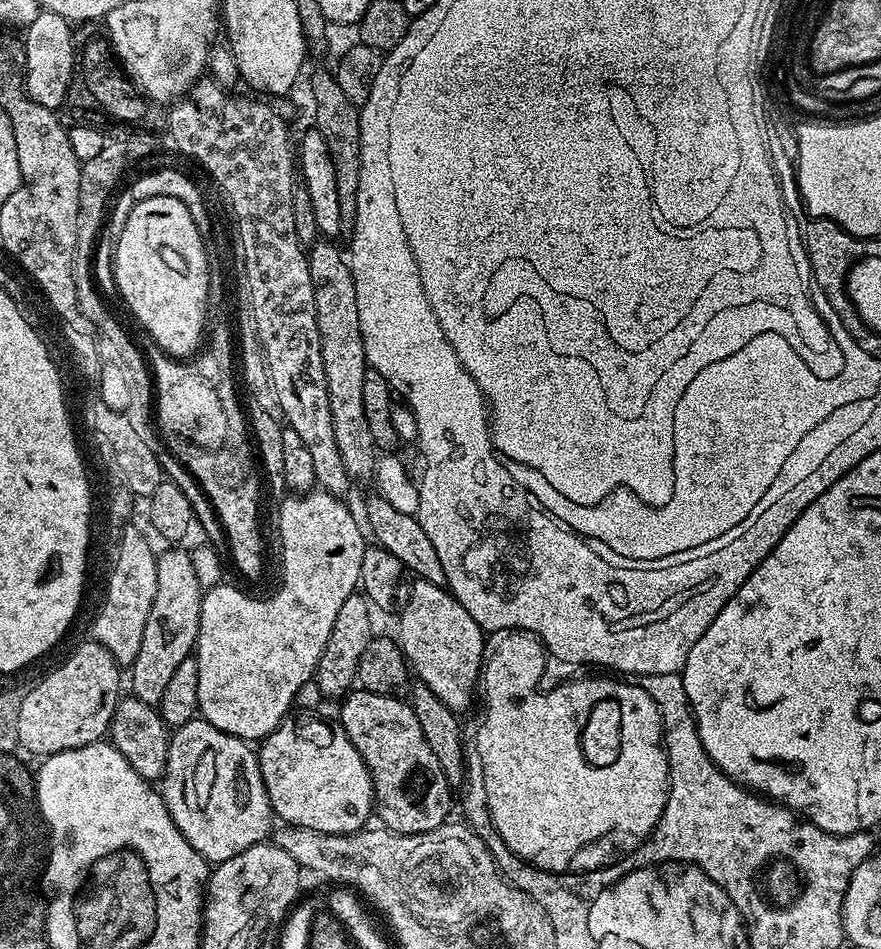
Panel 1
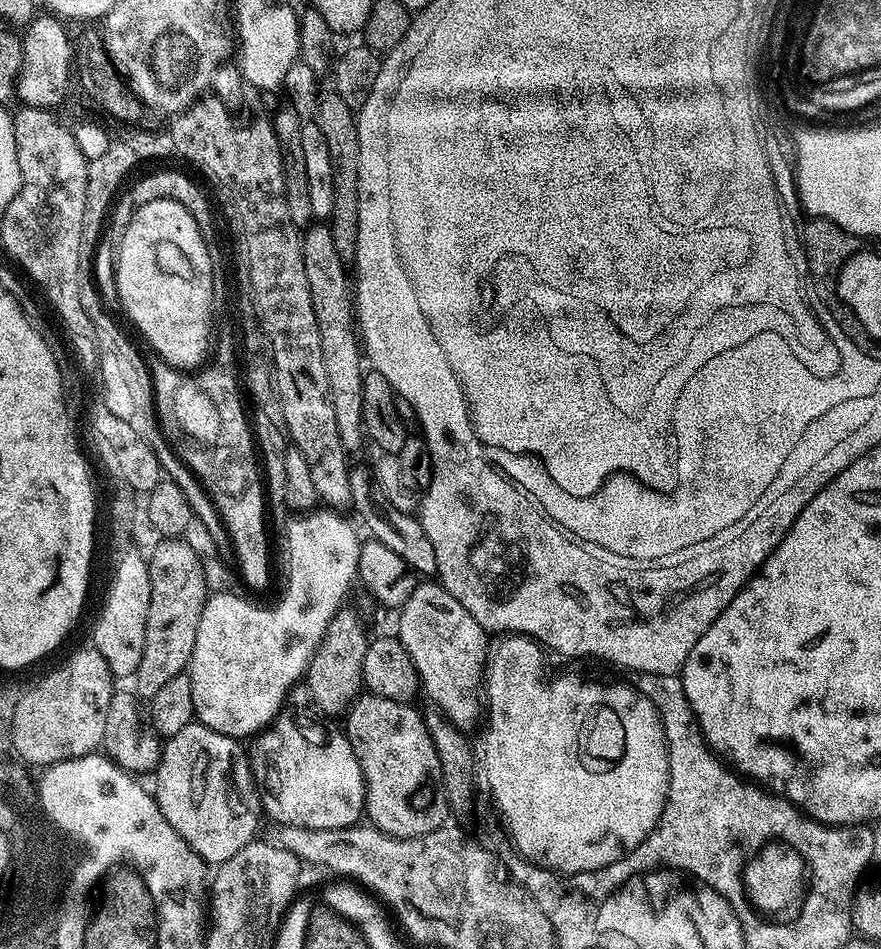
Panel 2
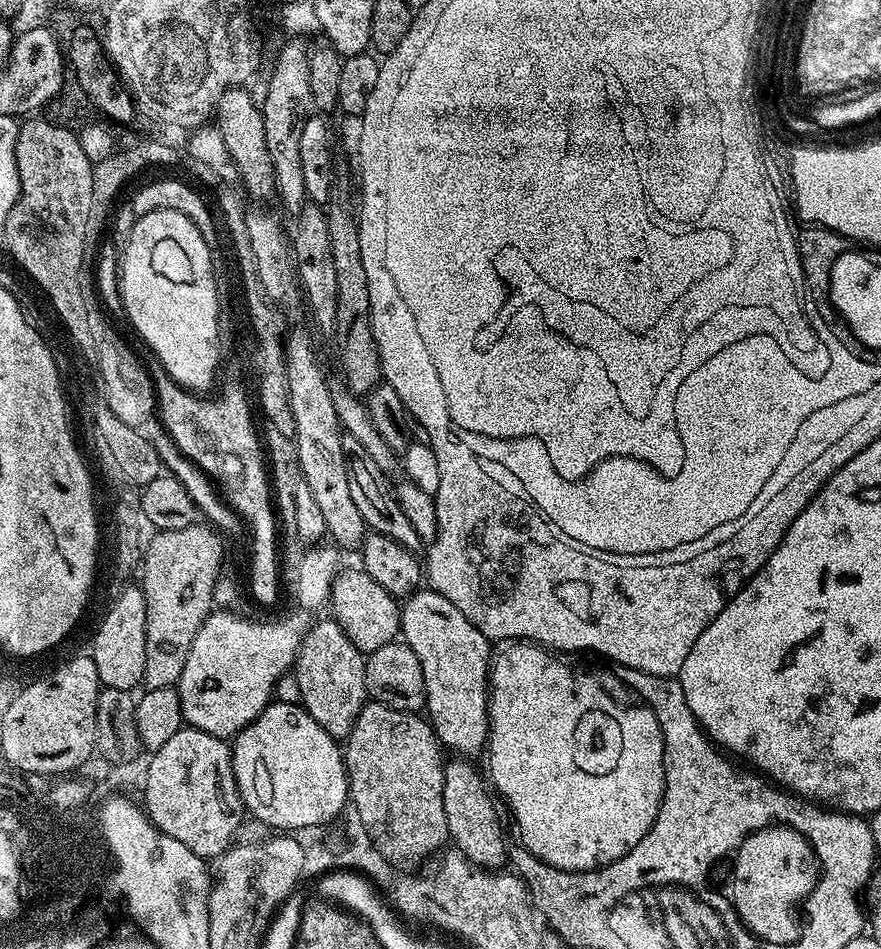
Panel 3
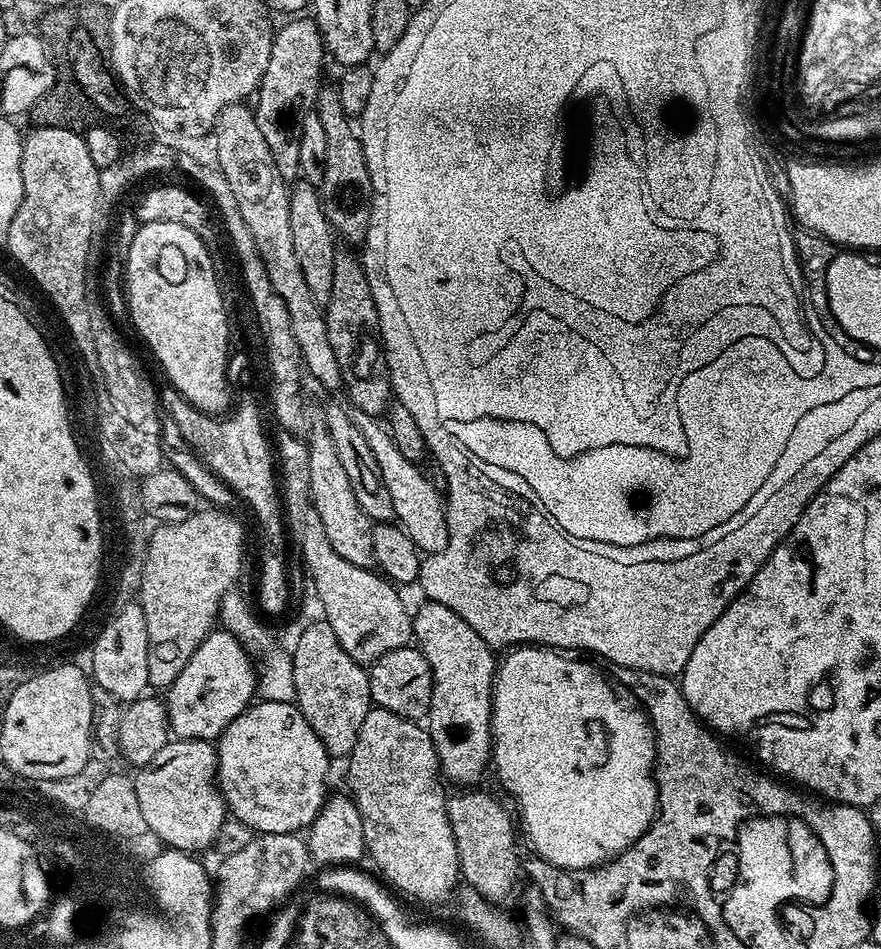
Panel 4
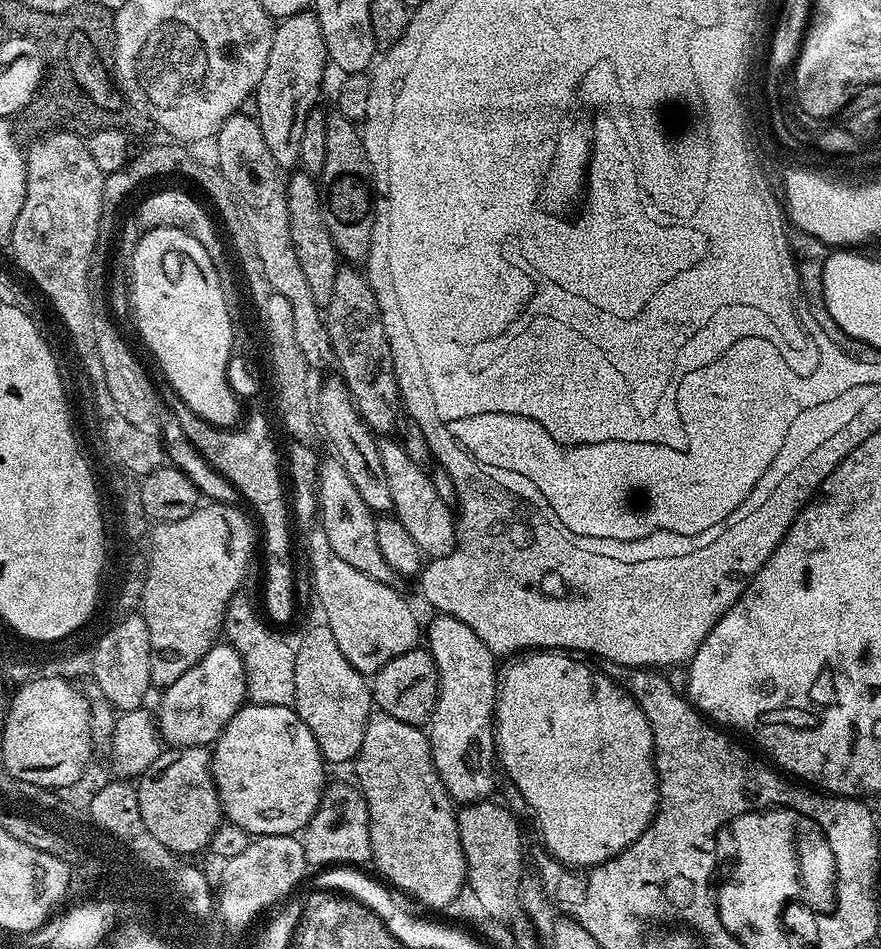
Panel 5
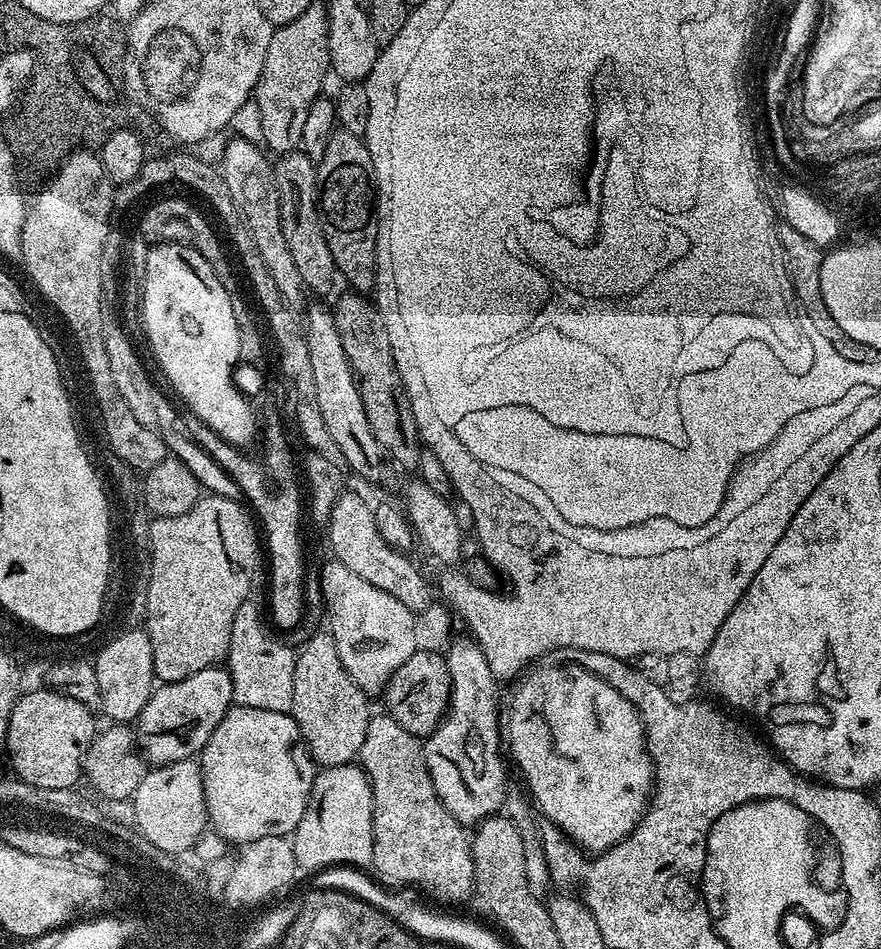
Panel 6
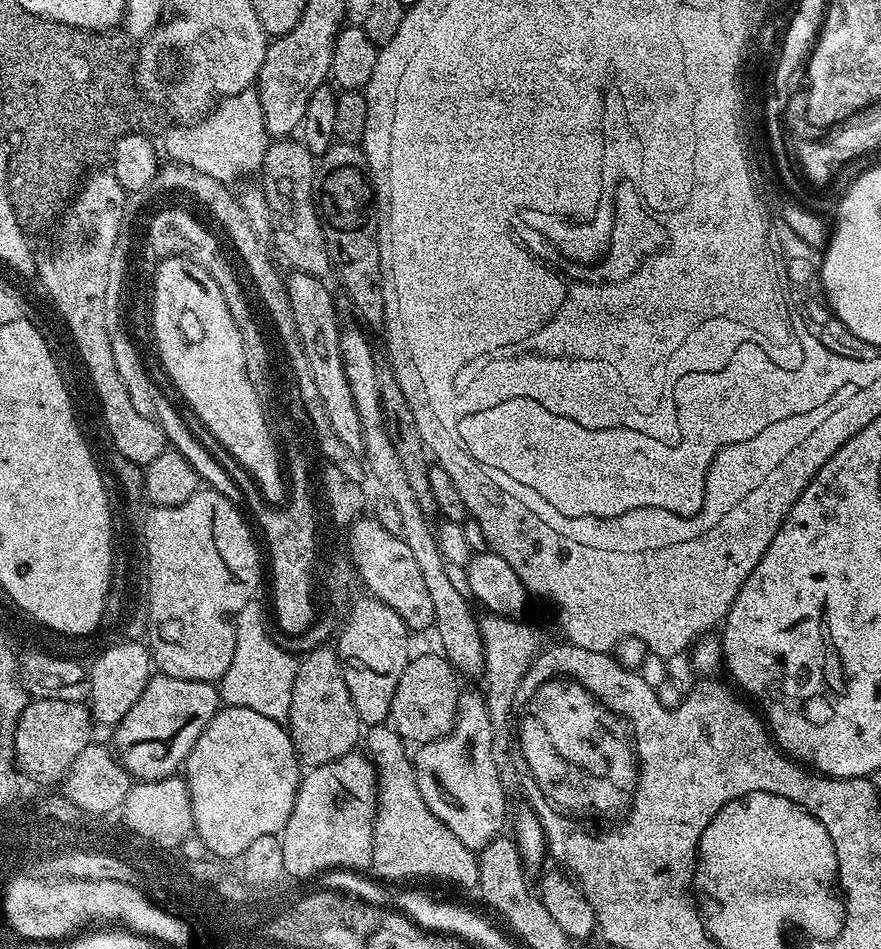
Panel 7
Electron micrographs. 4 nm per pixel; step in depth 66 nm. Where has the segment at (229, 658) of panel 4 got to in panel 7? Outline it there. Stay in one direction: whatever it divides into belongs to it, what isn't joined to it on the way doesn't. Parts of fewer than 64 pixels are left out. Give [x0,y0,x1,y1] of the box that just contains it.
[114,675,221,781]

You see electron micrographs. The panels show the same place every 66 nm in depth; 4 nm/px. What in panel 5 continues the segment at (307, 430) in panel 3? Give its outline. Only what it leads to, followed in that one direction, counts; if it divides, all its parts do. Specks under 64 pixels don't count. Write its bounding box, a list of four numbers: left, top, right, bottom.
[319,458,398,585]

